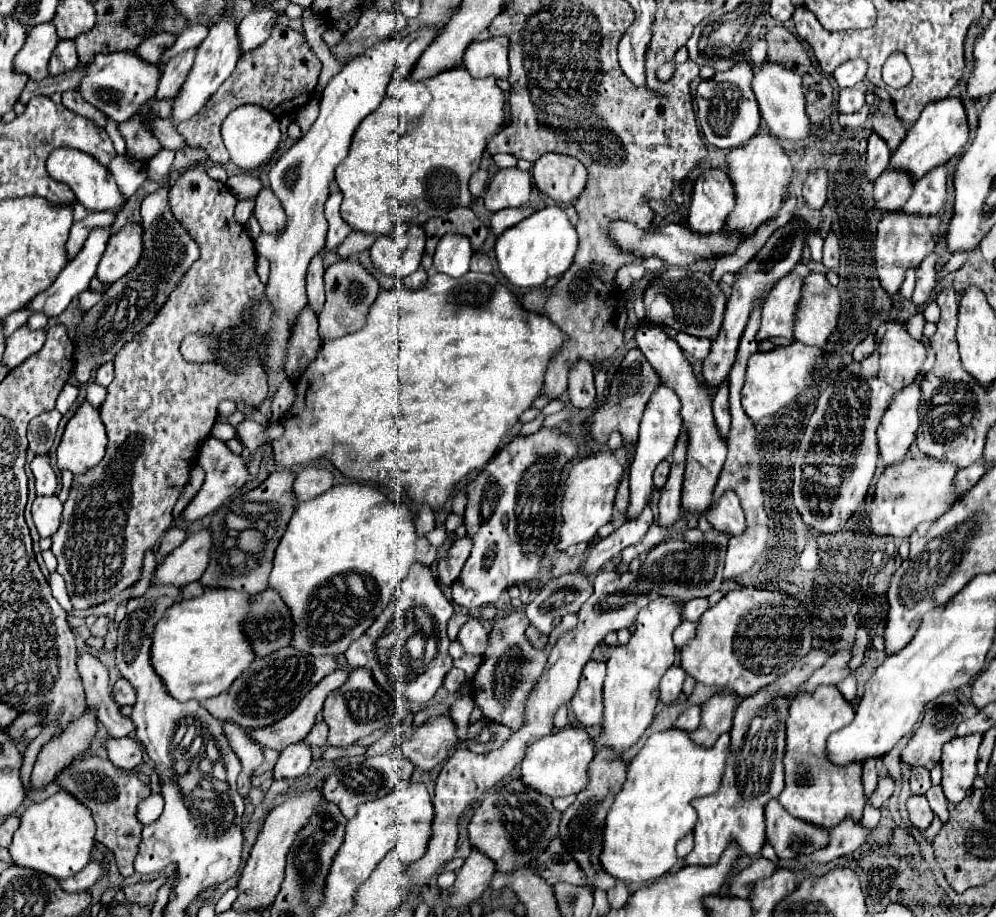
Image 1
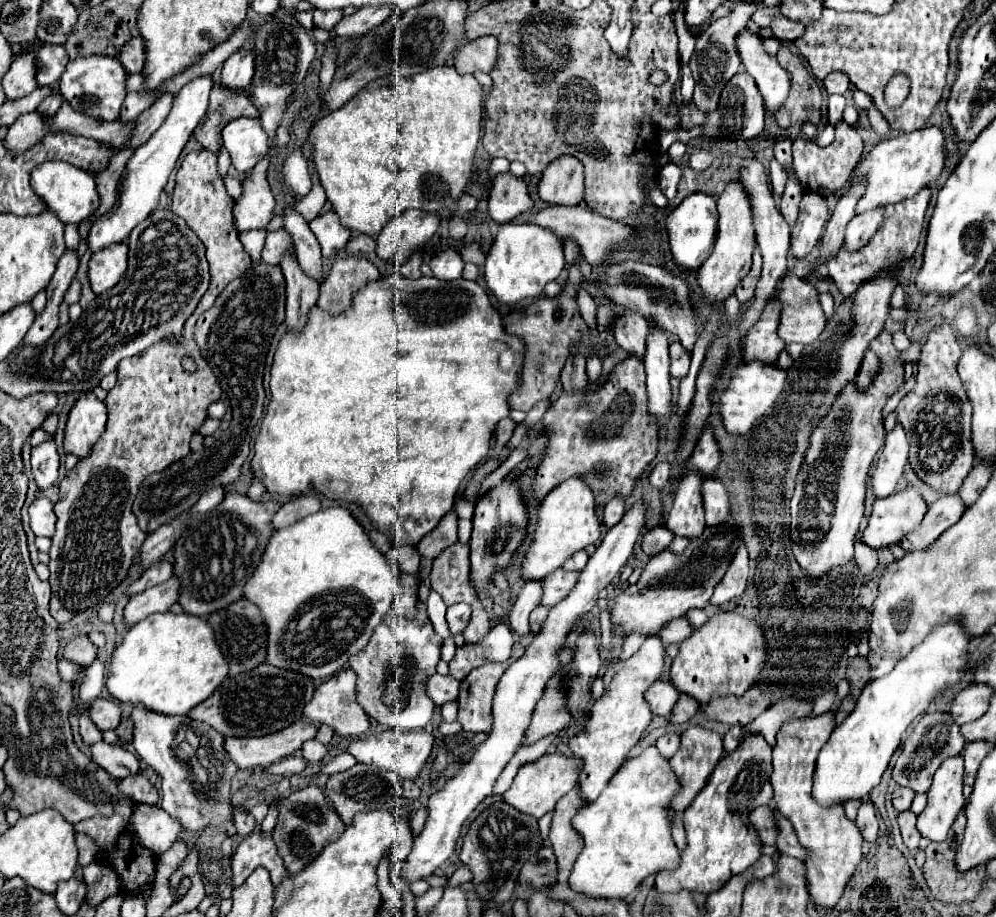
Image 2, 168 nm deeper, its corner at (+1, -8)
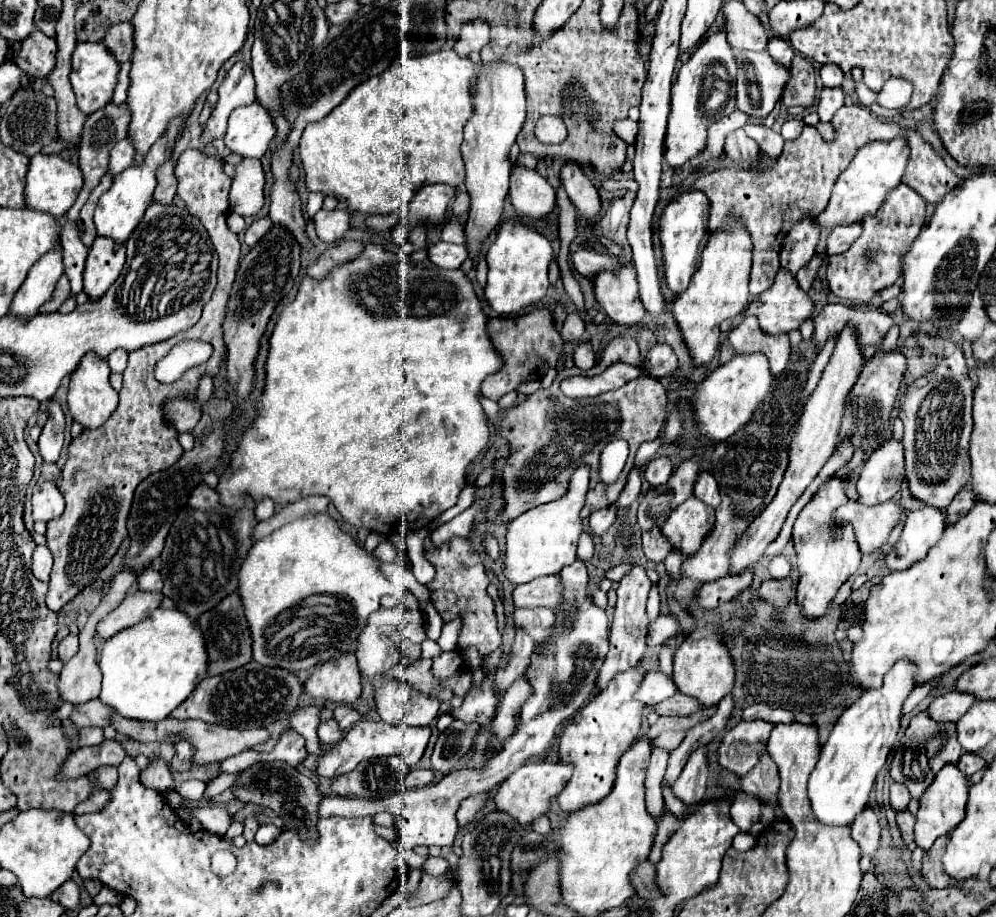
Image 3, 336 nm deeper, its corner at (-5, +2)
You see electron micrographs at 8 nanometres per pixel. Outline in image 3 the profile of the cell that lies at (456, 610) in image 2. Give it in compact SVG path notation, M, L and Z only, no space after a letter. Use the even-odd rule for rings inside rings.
M449 621L443 625L441 637L437 639L437 645L441 647L441 651L453 651L455 649L455 641L459 637L461 631L461 623L459 621Z

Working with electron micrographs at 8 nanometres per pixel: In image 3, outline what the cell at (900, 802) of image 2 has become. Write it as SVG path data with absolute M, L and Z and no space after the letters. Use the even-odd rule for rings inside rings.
M893 783L891 785L891 807L895 809L895 811L905 811L907 809L907 805L909 805L909 793L907 793L907 789L903 787L903 785L899 785L899 783Z

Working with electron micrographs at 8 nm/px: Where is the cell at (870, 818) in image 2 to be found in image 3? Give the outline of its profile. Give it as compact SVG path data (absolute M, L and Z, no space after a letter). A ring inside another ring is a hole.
M871 807L863 809L863 813L851 825L851 837L859 843L861 855L873 855L877 851L879 833L881 833L881 827L877 821L875 809Z

